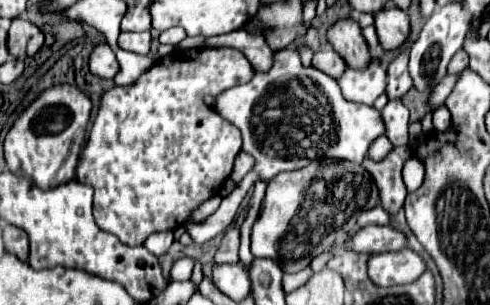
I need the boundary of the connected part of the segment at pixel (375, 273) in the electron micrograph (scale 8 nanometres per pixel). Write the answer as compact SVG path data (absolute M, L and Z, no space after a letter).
M408 248L398 252L374 254L368 258L368 278L376 286L408 284L416 280L424 270L426 270L424 260Z

